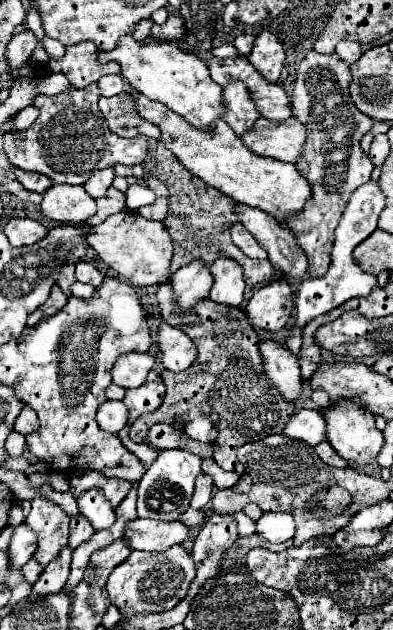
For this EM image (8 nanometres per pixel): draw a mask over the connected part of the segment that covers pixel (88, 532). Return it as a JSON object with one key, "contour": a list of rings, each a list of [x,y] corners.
{"contour":[[[81,513],[71,517],[71,535],[69,535],[69,547],[77,549],[81,543],[85,543],[87,539],[91,539],[91,535],[95,533],[95,529],[91,527],[91,523],[87,521],[87,517],[83,517]]]}

